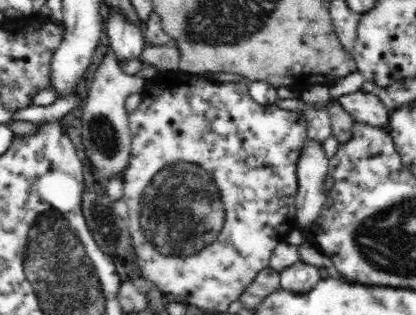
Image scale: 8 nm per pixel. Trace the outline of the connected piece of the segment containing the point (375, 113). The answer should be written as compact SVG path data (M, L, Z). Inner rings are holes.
M359 90L337 98L336 102L341 104L353 120L387 129L390 111L378 95Z

